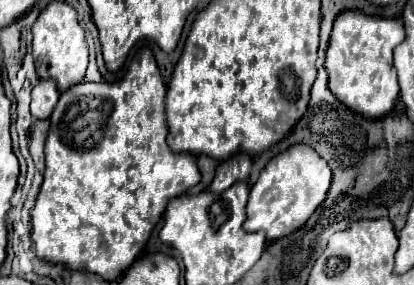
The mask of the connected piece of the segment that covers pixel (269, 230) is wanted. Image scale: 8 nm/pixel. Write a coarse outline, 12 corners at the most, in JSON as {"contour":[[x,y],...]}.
{"contour":[[292,145],[250,191],[246,231],[268,241],[324,203],[332,171]]}

